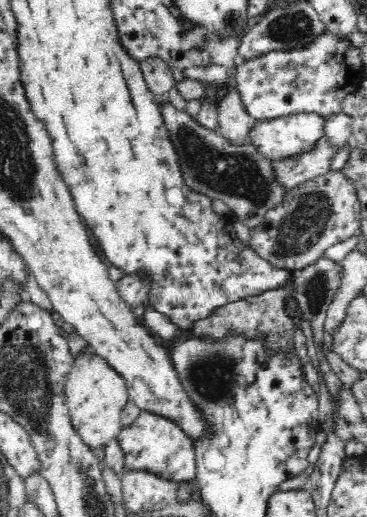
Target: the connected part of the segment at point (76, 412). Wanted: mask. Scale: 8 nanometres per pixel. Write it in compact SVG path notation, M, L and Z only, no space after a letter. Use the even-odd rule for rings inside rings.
M88 344L73 358L63 388L73 427L89 447L102 449L112 437L121 433L121 413L129 401L126 378L114 370L106 358L94 352L94 346Z

